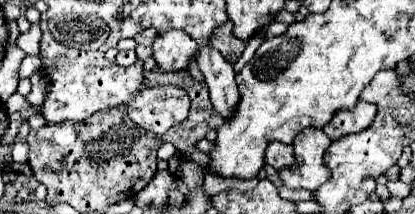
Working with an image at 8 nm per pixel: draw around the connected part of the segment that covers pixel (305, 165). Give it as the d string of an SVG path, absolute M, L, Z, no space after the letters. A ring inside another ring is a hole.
M304 128L292 144L296 152L296 164L284 168L280 178L288 188L306 188L316 190L328 180L328 168L324 164L324 152L332 140L324 134L322 128Z

